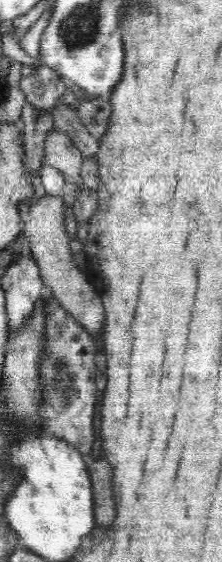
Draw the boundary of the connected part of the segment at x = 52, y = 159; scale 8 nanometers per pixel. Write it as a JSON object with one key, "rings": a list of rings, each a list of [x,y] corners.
{"rings":[[[52,130],[45,140],[45,162],[57,168],[66,182],[77,185],[81,180],[80,170],[83,162],[81,150],[70,137],[62,131]]]}

